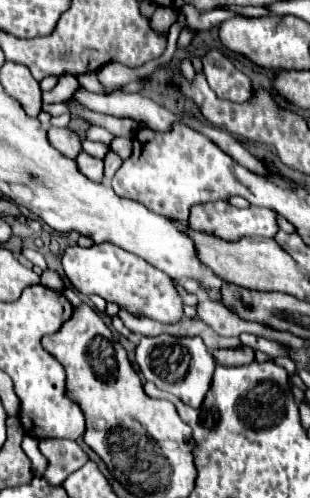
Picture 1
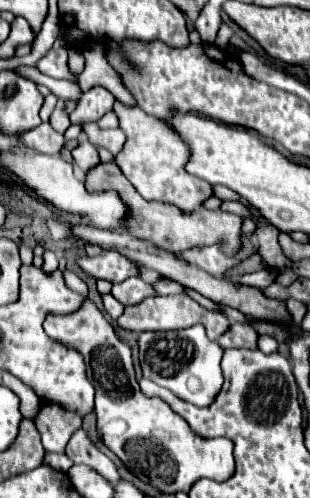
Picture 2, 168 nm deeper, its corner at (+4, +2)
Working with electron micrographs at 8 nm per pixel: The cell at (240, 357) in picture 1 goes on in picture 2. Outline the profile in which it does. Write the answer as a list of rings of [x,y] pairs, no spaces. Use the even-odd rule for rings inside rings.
[[[233,324],[227,332],[223,332],[217,342],[227,348],[257,348],[257,332],[249,324]]]

